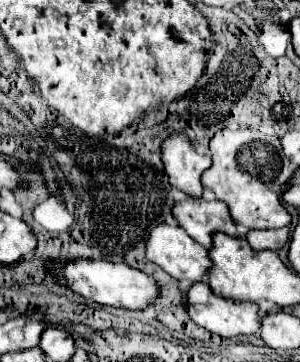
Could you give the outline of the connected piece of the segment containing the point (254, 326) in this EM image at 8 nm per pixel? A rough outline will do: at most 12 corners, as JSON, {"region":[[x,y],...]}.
{"region":[[187,290],[191,320],[221,338],[257,334],[257,304]]}

